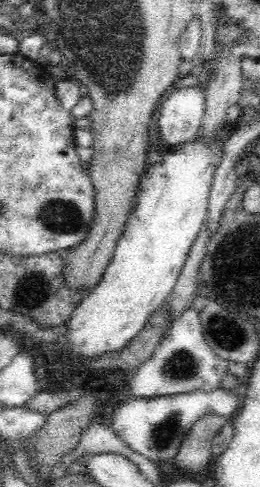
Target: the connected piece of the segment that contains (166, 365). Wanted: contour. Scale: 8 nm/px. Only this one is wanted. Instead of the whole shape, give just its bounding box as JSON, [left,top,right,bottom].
[129,307,229,399]

